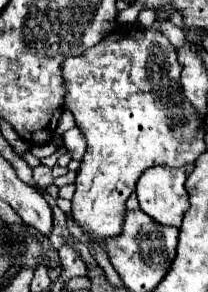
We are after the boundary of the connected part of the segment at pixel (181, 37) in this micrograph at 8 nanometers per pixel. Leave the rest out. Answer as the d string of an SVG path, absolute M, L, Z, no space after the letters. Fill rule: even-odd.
M170 21L164 22L160 29L176 49L181 48L185 44L186 40L184 31Z

